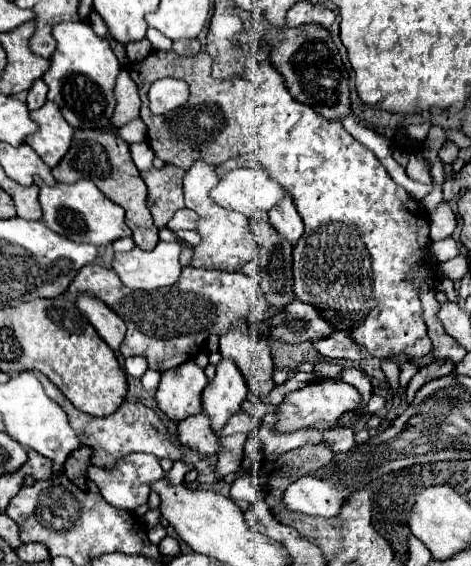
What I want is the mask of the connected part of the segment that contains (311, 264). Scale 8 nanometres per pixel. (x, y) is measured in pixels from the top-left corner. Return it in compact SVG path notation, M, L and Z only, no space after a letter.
M252 35L254 43L256 43L256 51L254 51L254 65L252 67L246 67L244 69L244 75L242 79L248 83L246 85L246 99L250 103L250 107L254 109L256 113L256 127L258 127L258 159L260 163L264 165L266 173L278 181L288 193L290 197L294 199L294 205L300 213L300 217L304 219L304 235L298 239L296 247L294 247L294 293L296 293L296 299L302 301L302 303L308 303L316 309L322 311L322 315L340 331L348 331L360 345L364 345L368 349L368 353L372 357L380 357L380 359L386 359L386 357L396 357L396 355L404 355L408 359L414 359L414 357L426 357L432 353L432 341L428 339L428 331L426 331L426 323L422 319L422 307L420 307L420 299L418 299L418 293L416 293L416 287L418 283L416 281L404 281L406 279L406 273L414 267L414 263L424 263L424 257L426 257L426 247L430 243L428 239L428 211L424 207L420 207L420 203L416 199L410 197L410 193L396 185L392 181L392 177L388 175L388 171L384 169L384 165L374 157L374 153L370 149L366 149L362 143L358 143L344 127L340 121L330 121L330 119L324 119L322 115L316 115L316 109L312 107L304 107L302 103L296 103L296 99L292 99L292 95L288 95L288 89L284 87L284 77L280 75L280 71L276 71L272 67L272 63L268 63L268 51L270 51L270 45L266 45L262 41L262 37L258 35Z

